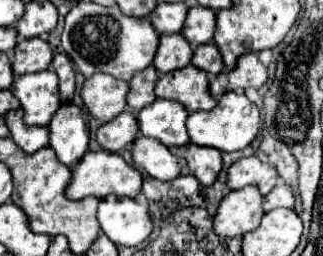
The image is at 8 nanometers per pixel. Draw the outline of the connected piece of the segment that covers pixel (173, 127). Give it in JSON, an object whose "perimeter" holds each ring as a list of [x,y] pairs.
{"perimeter":[[[157,98],[153,104],[149,104],[137,114],[137,122],[143,136],[155,138],[163,142],[167,148],[171,148],[171,146],[189,144],[189,136],[185,128],[187,116],[189,112],[183,108],[183,104]]]}

